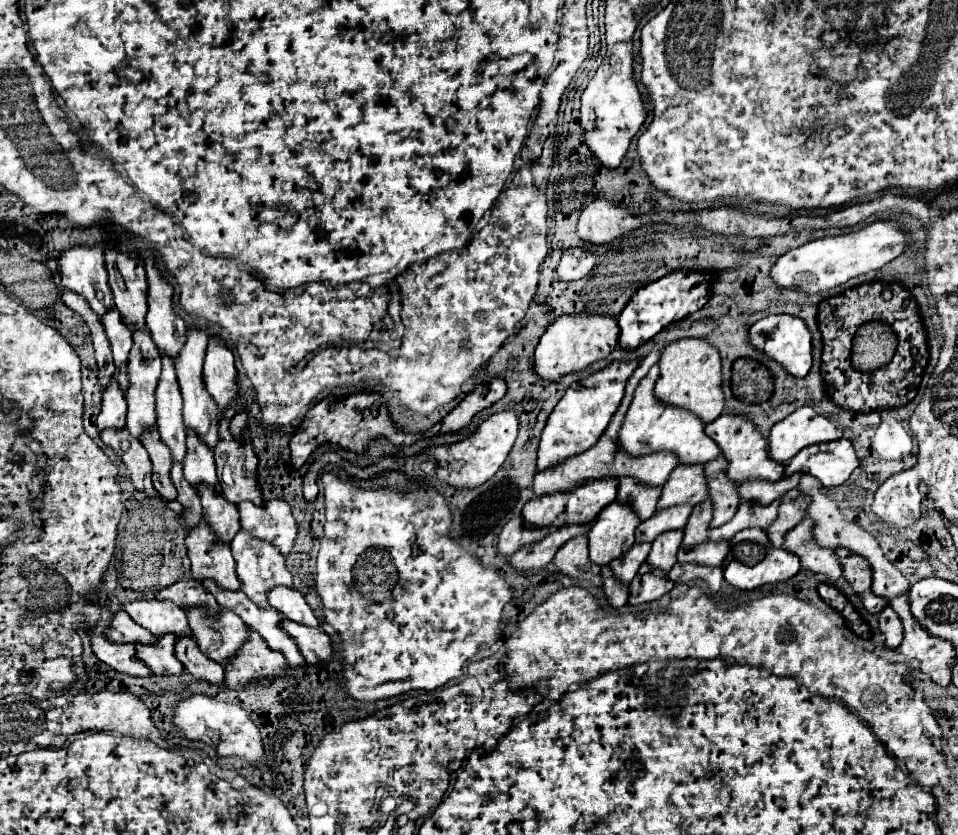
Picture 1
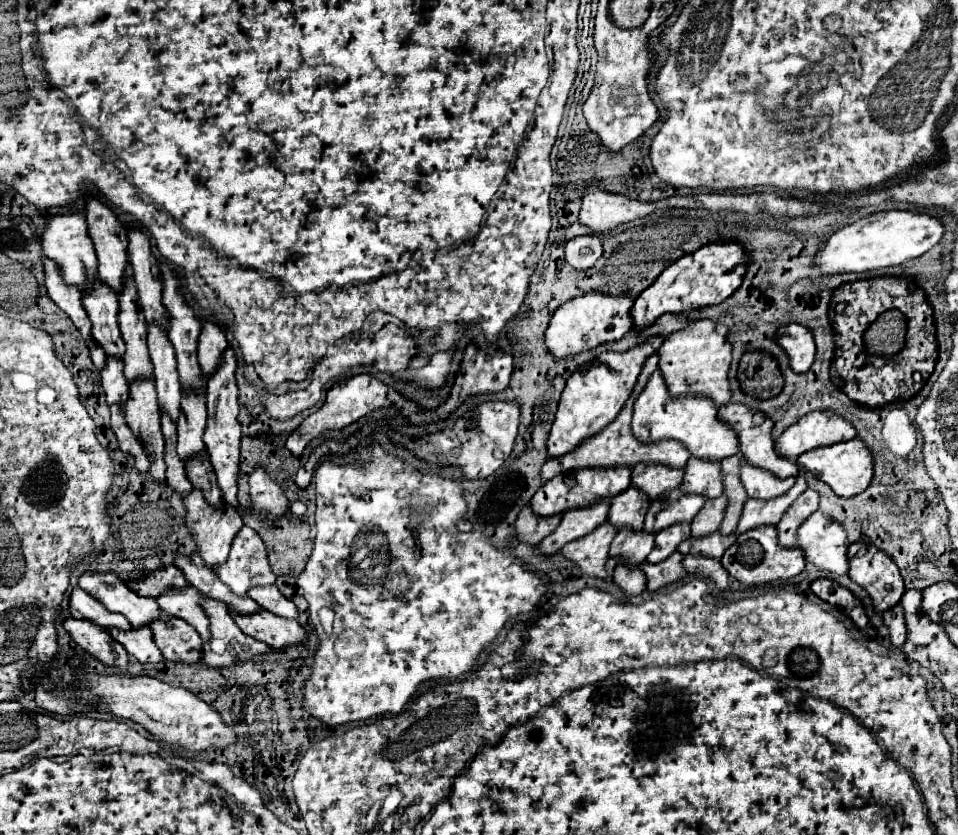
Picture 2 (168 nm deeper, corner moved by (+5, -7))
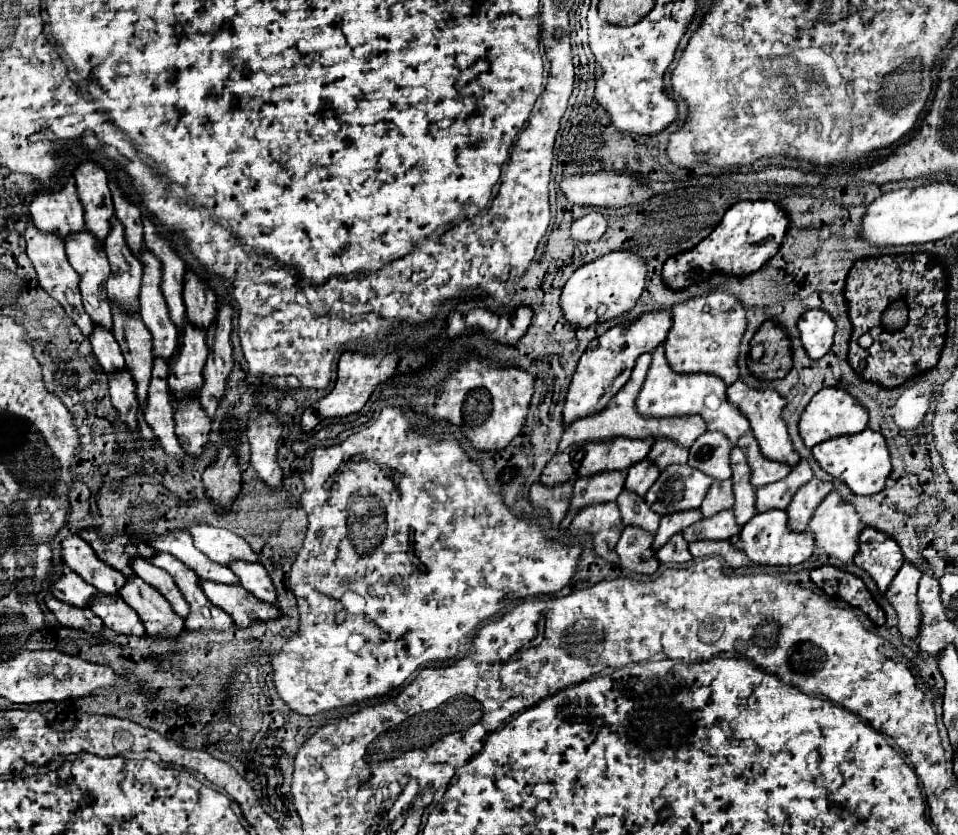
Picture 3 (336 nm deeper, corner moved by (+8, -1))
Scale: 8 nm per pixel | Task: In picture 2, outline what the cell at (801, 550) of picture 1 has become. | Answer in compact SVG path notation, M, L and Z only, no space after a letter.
M814 511L800 525L798 547L804 551L808 563L836 575L848 573L848 539L844 525L822 511Z

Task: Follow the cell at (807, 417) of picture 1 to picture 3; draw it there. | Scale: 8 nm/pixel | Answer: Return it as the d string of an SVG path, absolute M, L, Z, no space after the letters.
M827 387L827 389L821 389L817 395L813 395L809 405L805 407L799 419L799 435L807 447L813 447L833 437L853 435L853 433L863 431L867 427L867 419L869 419L867 411L847 391L837 389L837 387Z

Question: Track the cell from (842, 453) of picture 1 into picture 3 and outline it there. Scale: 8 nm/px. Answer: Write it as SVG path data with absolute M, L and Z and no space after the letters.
M865 429L849 437L833 437L833 441L823 441L821 445L815 445L811 451L813 451L815 461L821 465L821 469L833 475L835 479L843 481L855 495L879 493L885 485L887 473L891 471L885 439L881 433L871 431L871 429Z

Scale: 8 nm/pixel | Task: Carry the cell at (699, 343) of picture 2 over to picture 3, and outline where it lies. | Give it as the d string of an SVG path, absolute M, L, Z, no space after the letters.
M715 291L697 299L689 299L671 309L673 325L663 343L669 367L675 373L711 373L733 385L739 379L737 353L745 331L745 311L735 297Z

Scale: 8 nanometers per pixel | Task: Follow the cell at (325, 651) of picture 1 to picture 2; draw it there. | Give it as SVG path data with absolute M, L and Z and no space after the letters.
M228 609L234 617L236 625L250 637L264 641L272 649L282 649L290 643L298 643L304 639L306 631L300 627L296 619L284 619L278 615L272 615L270 611L256 611L256 615L242 617L240 613Z

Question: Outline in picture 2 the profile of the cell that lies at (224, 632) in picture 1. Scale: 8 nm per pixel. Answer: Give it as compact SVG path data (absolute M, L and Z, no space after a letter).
M186 587L186 589L168 589L166 595L158 595L156 603L160 605L162 611L168 611L170 615L176 615L190 623L204 641L210 639L208 631L208 617L204 615L200 607L200 593L196 587Z

